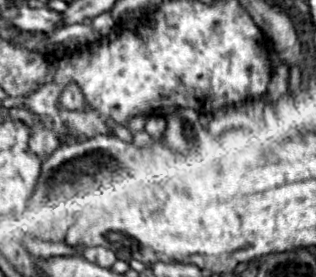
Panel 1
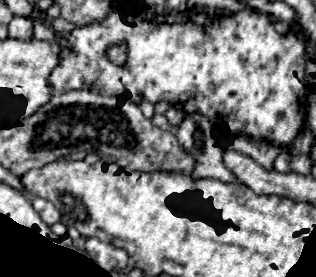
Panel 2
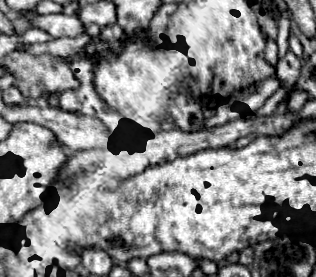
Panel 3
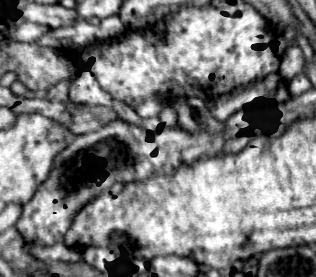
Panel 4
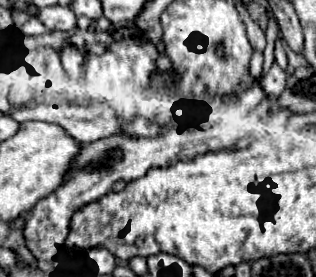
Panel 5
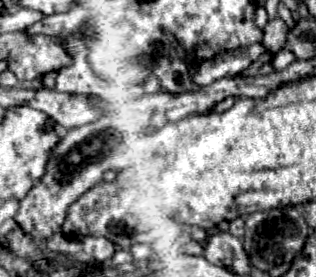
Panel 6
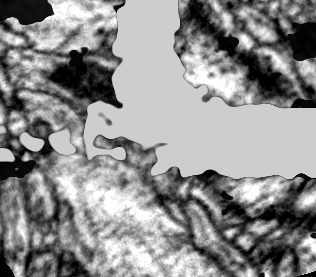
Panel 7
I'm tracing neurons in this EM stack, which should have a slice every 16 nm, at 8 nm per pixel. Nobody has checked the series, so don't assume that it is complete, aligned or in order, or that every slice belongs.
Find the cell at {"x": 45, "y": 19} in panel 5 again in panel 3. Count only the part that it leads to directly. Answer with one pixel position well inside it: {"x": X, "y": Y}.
{"x": 60, "y": 26}

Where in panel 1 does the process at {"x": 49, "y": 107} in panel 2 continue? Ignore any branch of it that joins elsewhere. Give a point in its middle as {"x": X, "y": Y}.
{"x": 72, "y": 182}

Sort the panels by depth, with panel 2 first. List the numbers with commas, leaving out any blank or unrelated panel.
2, 1, 7, 4, 6, 3, 5

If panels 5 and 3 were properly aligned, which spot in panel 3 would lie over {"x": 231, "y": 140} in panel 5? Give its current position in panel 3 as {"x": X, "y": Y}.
{"x": 232, "y": 137}

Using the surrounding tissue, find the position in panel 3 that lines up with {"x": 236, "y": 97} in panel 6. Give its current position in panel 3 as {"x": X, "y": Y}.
{"x": 252, "y": 136}

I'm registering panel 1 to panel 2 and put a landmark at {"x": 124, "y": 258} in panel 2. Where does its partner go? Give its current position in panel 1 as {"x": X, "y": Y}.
{"x": 198, "y": 273}

